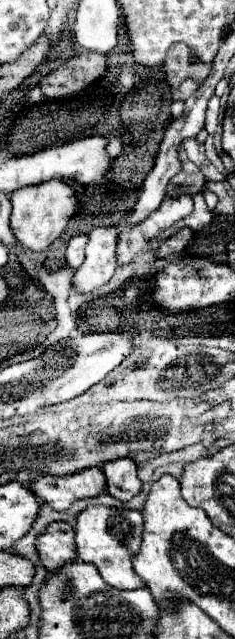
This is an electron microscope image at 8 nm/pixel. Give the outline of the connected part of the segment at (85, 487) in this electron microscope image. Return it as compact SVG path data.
M86 469L72 477L40 477L30 487L42 503L48 503L56 511L64 511L80 499L102 495L106 491L106 477L102 469Z

